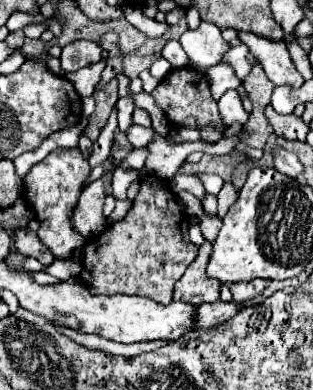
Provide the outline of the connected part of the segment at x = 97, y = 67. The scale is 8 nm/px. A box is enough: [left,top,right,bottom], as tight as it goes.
[65,59,105,97]

